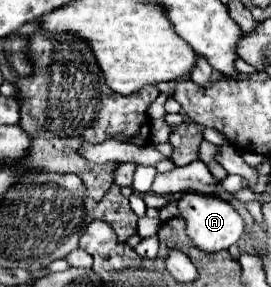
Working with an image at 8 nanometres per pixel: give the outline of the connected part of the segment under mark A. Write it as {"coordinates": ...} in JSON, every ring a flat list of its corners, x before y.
{"coordinates":[[197,192,183,194,177,202,177,208,181,212,181,218,185,218,187,222,189,238,193,240,195,246,199,246,199,250,205,250,207,254,227,250,243,234,243,228,245,228,243,218,229,202,225,202,219,196,207,196,207,194,197,194]]}

